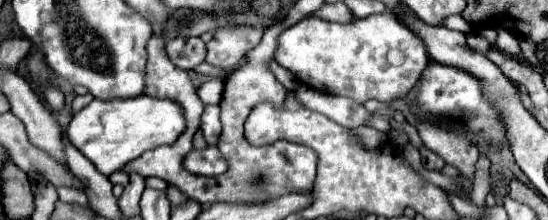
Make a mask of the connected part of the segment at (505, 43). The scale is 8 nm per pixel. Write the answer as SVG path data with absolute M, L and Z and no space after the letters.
M500 29L498 31L496 47L508 54L518 54L520 59L523 57L516 34L509 30Z

